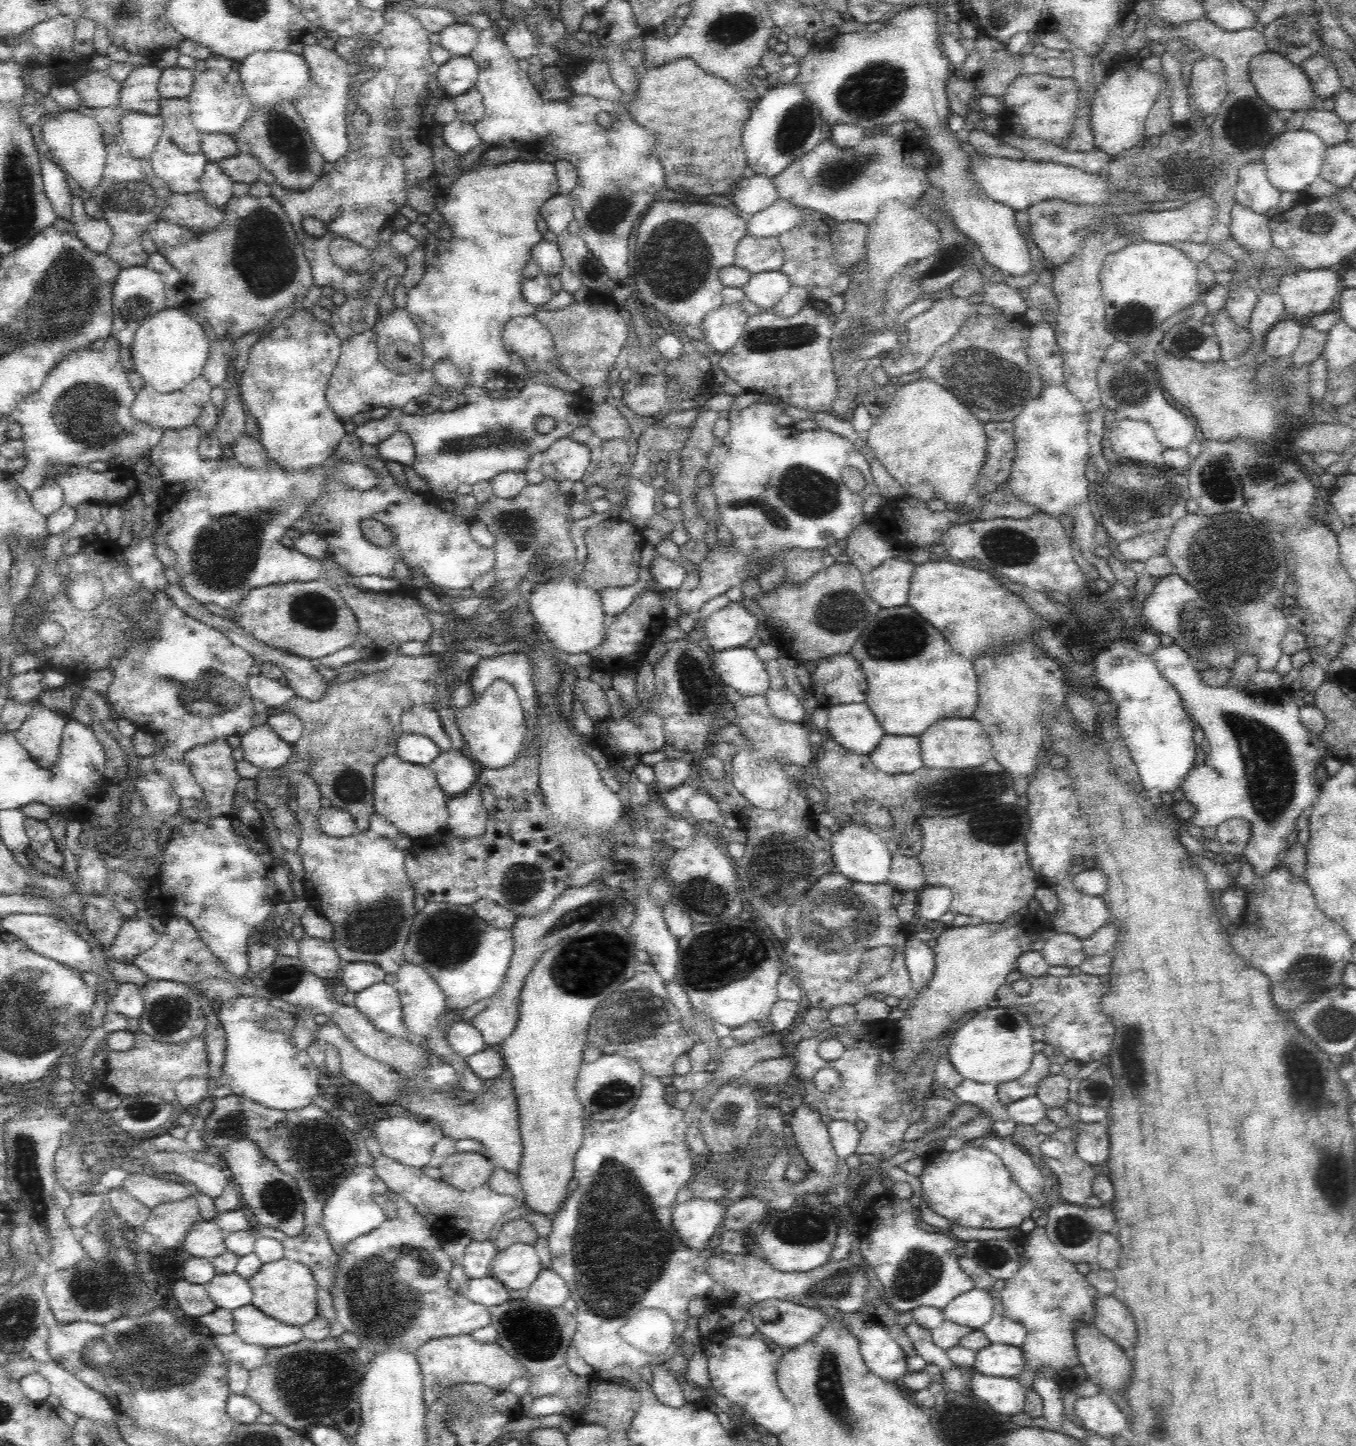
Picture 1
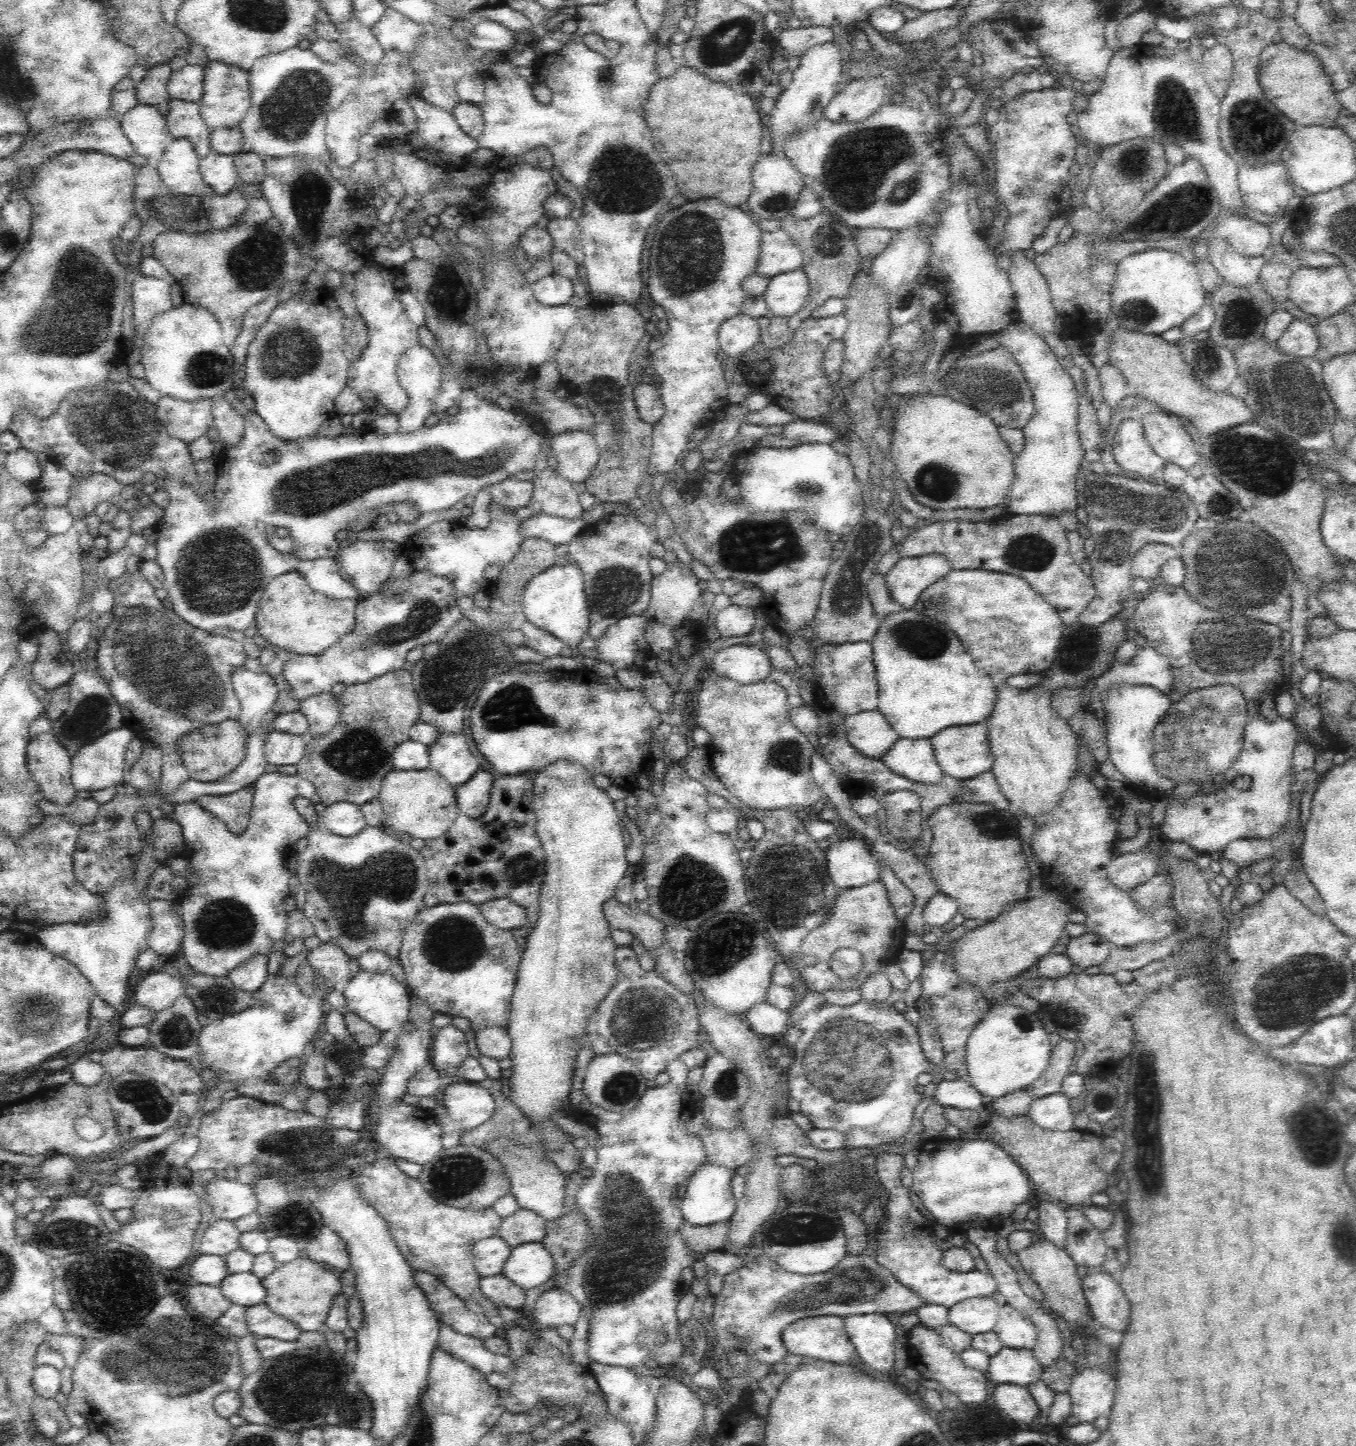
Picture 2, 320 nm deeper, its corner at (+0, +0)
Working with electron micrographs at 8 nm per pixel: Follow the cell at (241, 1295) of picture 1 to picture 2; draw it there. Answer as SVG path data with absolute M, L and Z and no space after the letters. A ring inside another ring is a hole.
M251 1272L227 1273L220 1284L220 1290L230 1304L242 1307L260 1304L266 1296L266 1287L261 1278Z

